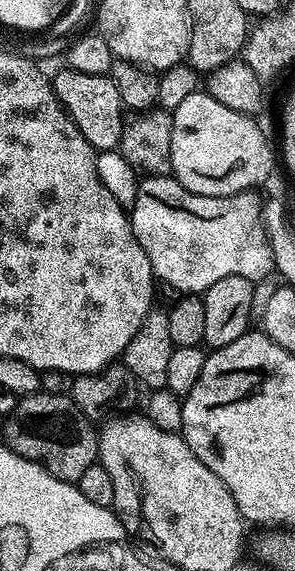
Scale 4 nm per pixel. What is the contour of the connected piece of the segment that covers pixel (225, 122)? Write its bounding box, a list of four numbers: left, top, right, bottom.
[170,89,277,195]

